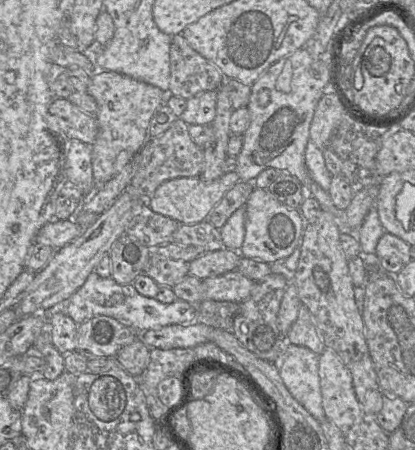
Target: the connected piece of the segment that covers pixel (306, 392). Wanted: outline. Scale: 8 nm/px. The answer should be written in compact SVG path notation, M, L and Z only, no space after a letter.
M286 344L278 364L287 390L321 425L326 419L319 380L319 355L310 349Z

